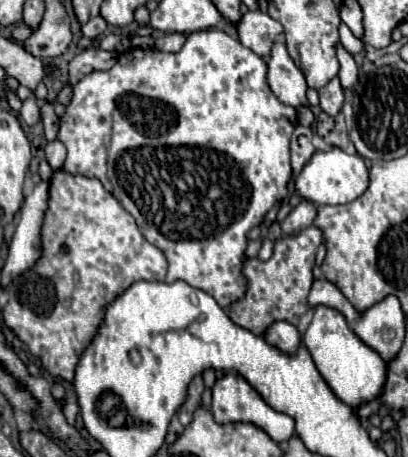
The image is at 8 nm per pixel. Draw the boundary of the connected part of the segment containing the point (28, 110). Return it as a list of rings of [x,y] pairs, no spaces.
[[[27,98],[25,102],[23,102],[23,108],[19,110],[19,114],[21,114],[21,118],[29,124],[29,126],[35,126],[37,124],[37,120],[39,120],[39,106],[37,106],[37,100],[35,98]]]

